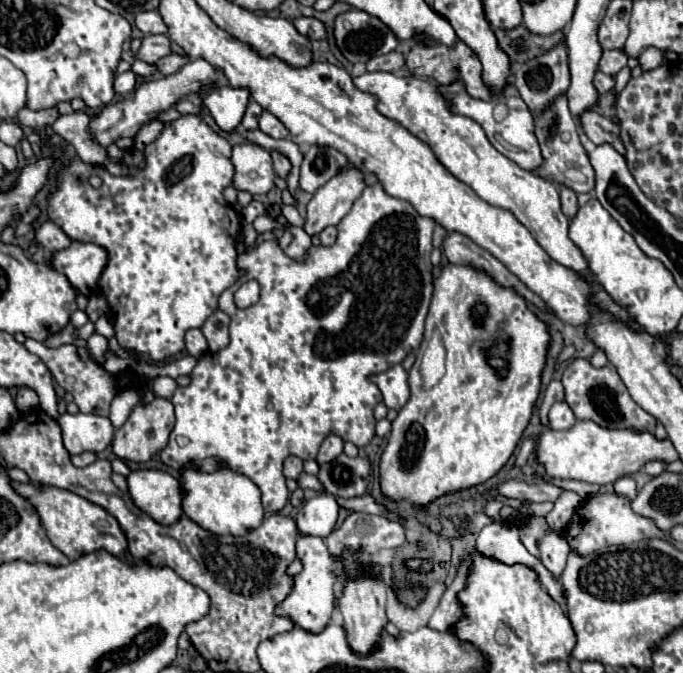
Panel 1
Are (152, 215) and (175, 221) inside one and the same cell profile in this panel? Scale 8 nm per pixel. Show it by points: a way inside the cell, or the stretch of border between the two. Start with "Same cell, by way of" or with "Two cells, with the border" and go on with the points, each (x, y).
Same cell, by way of (154, 209), (163, 216)

